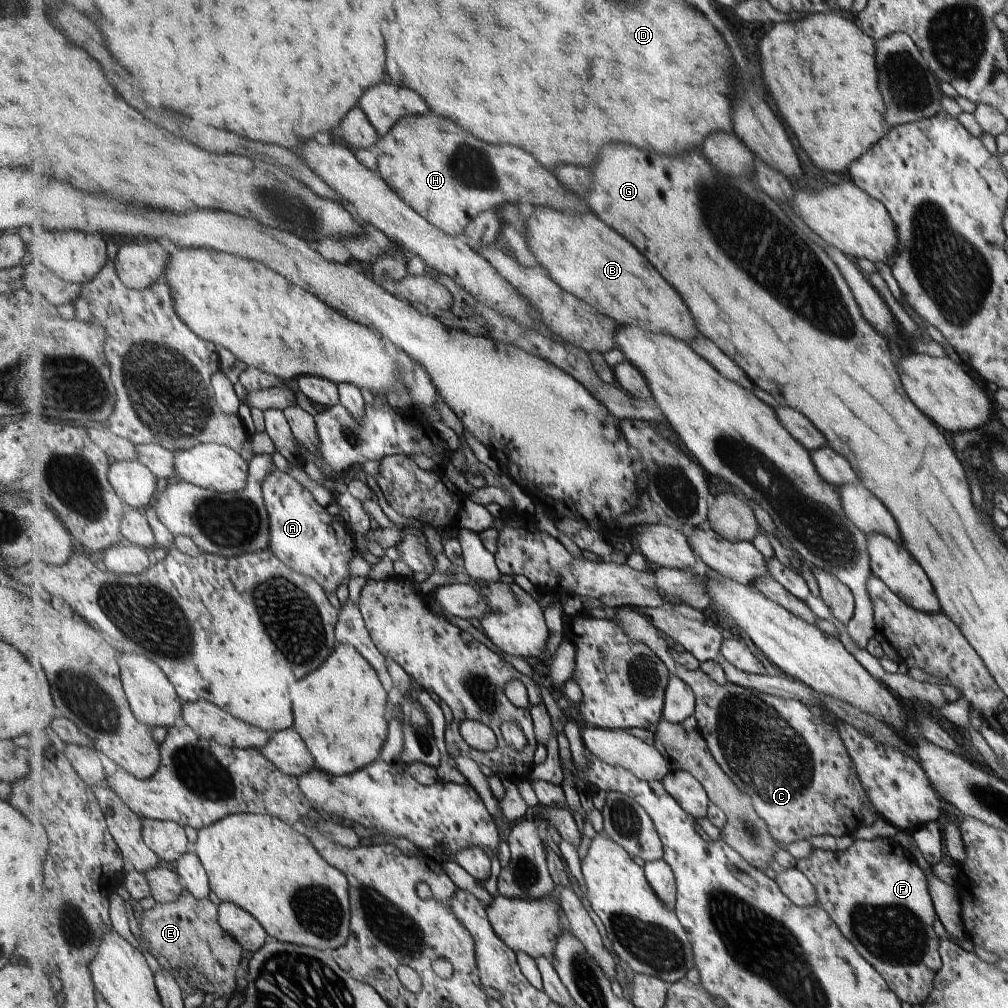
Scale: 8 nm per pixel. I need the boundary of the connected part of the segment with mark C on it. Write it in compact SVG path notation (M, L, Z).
M616 607L614 620L638 643L648 644L660 657L673 675L682 678L696 694L698 730L706 738L719 766L723 767L736 786L753 799L758 813L767 821L771 834L782 847L797 840L828 834L852 835L864 824L863 807L874 810L866 793L854 760L837 726L815 716L806 704L797 699L786 699L762 693L738 684L719 684L703 669L690 671L683 663L671 656L671 642L659 634L659 629L639 614L637 607Z

